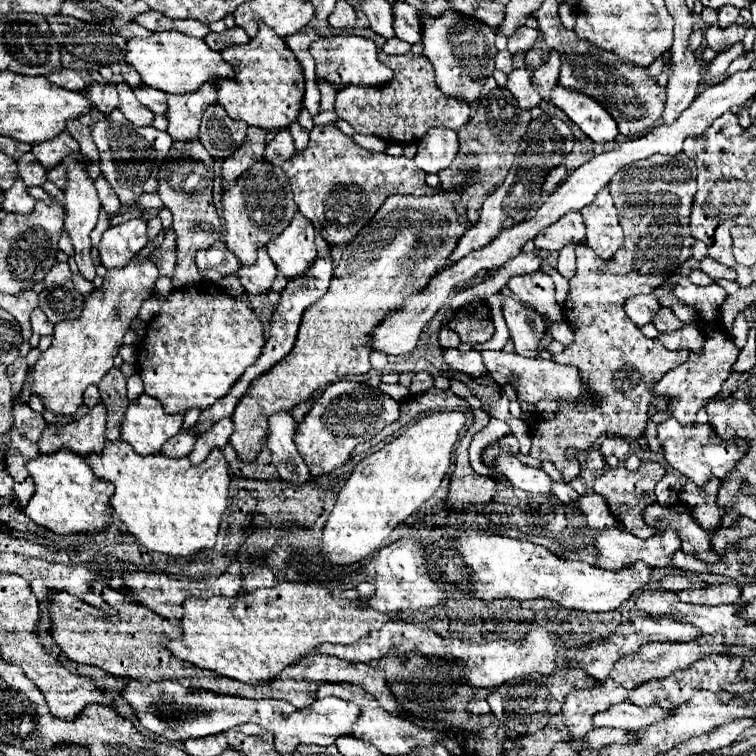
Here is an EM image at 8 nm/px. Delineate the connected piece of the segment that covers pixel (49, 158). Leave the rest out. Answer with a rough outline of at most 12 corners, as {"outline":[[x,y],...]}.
{"outline":[[69,132],[35,144],[31,152],[45,168],[79,150]]}

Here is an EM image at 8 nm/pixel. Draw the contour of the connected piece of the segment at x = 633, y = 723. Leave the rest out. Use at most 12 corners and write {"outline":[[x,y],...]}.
{"outline":[[617,704],[593,716],[593,726],[643,728],[665,710],[659,706]]}

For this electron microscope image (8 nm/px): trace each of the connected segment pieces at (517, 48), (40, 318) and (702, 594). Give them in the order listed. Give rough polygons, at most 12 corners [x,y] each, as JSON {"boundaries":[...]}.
{"boundaries":[[[521,26],[509,38],[509,52],[527,52],[537,30]],[[41,308],[31,312],[33,332],[39,336],[53,334],[53,324]],[[711,584],[701,590],[679,592],[681,602],[735,604],[741,586]]]}

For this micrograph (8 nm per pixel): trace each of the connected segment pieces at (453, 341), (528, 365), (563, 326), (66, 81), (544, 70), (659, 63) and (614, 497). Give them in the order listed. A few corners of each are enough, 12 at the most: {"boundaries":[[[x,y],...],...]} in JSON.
{"boundaries":[[[449,322],[439,330],[439,344],[443,348],[457,348],[459,336],[451,332]],[[497,350],[497,382],[517,400],[577,402],[575,366]],[[567,322],[551,324],[549,334],[563,346],[573,342]],[[69,68],[47,76],[57,86],[83,90],[93,82],[87,70]],[[559,54],[533,68],[533,84],[543,100],[559,78]],[[671,52],[647,66],[649,76],[657,78],[667,62],[671,62]],[[641,462],[595,478],[593,492],[611,514],[637,538],[663,530],[643,520],[655,504],[655,484],[665,468]]]}

